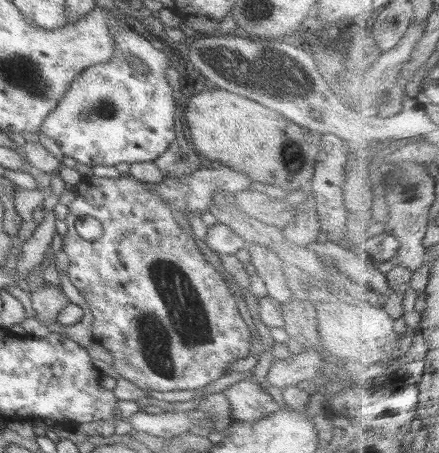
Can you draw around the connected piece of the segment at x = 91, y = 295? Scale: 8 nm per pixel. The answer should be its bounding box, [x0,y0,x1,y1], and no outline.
[61,164,251,391]

